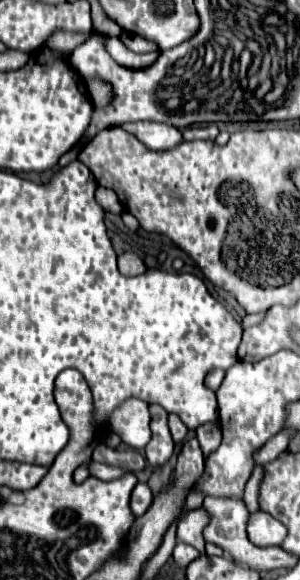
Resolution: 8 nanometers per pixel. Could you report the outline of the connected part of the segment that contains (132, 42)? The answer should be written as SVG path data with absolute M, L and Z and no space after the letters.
M120 34L120 40L134 52L158 52L158 46L154 46L154 42L146 42L146 38L136 36L136 34Z

